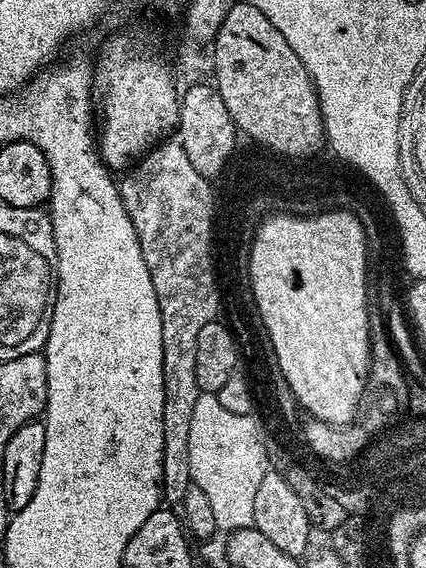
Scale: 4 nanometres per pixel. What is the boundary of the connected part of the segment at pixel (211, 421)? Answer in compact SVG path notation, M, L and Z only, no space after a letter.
M201 393L195 400L195 416L191 419L191 476L192 485L203 488L211 509L215 511L215 524L218 531L232 532L248 530L253 525L254 497L264 474L271 469L270 451L265 451L265 442L261 439L261 426L249 414L240 414L220 402L217 394Z

